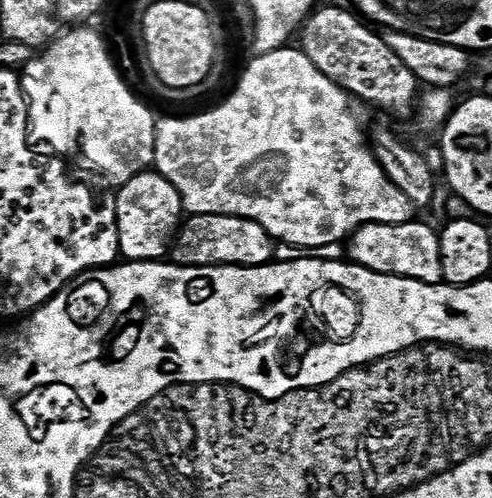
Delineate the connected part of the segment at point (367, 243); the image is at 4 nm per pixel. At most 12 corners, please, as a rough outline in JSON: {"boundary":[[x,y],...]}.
{"boundary":[[424,222],[366,224],[351,261],[439,286],[440,235]]}

